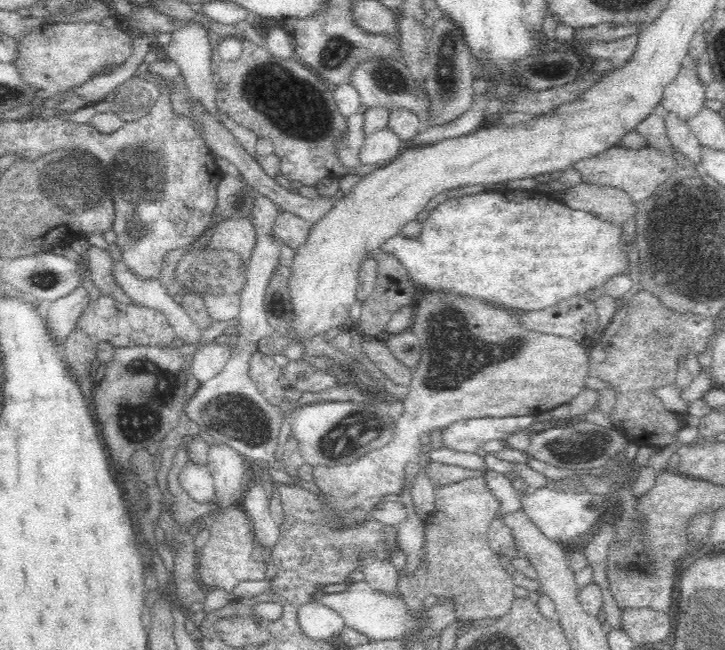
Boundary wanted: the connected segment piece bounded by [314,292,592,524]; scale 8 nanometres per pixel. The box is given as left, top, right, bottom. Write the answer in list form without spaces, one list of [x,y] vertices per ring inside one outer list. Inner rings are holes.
[[[430,292],[430,294],[424,294],[424,298],[414,304],[414,322],[412,322],[412,330],[416,332],[420,344],[422,344],[422,360],[420,360],[420,366],[418,370],[414,372],[414,378],[412,378],[412,384],[410,384],[410,394],[404,402],[404,414],[398,418],[398,422],[394,422],[394,438],[388,446],[380,448],[378,452],[368,452],[366,456],[354,460],[352,464],[328,464],[328,466],[314,466],[314,482],[316,486],[322,488],[324,496],[320,496],[326,504],[330,504],[330,508],[334,510],[334,514],[342,520],[342,524],[356,524],[356,522],[362,522],[366,518],[372,518],[372,510],[376,504],[380,504],[380,496],[384,494],[396,494],[404,488],[404,468],[410,464],[410,462],[418,462],[420,454],[422,454],[422,436],[424,434],[430,434],[434,430],[446,430],[448,426],[452,424],[458,424],[460,420],[466,420],[466,418],[508,418],[508,416],[536,416],[536,414],[542,414],[542,412],[550,412],[552,408],[558,408],[560,404],[570,404],[576,396],[580,396],[584,390],[586,390],[586,380],[590,378],[592,374],[592,362],[590,362],[590,352],[580,346],[578,342],[570,340],[570,338],[564,338],[564,336],[552,336],[552,334],[542,334],[542,332],[532,332],[532,330],[524,330],[518,320],[516,320],[516,312],[518,310],[508,310],[508,308],[496,308],[496,306],[486,306],[486,302],[478,302],[478,300],[472,300],[472,298],[462,298],[462,296],[456,296],[456,294],[448,294],[448,292]]]

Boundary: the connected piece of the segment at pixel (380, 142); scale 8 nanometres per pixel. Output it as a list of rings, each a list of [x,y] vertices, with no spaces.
[[[376,130],[370,136],[364,138],[362,150],[360,150],[360,162],[366,166],[384,166],[392,160],[396,160],[402,152],[400,138],[390,130]]]

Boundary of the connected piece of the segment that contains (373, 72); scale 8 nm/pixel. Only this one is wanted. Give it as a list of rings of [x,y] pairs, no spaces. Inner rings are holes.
[[[388,56],[384,60],[366,60],[360,62],[360,66],[356,66],[352,70],[352,82],[350,82],[356,92],[362,98],[362,104],[366,104],[366,108],[376,108],[382,106],[386,110],[390,110],[390,114],[394,110],[410,110],[414,112],[422,122],[426,122],[428,118],[428,110],[430,110],[430,94],[428,94],[428,84],[420,84],[408,70],[406,64],[402,64],[400,60]]]

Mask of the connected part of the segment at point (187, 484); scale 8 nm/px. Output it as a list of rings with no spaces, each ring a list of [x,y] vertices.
[[[186,462],[178,474],[178,480],[182,488],[188,492],[188,496],[200,504],[214,502],[216,498],[216,484],[214,476],[208,468],[208,464],[196,464],[196,462]]]

